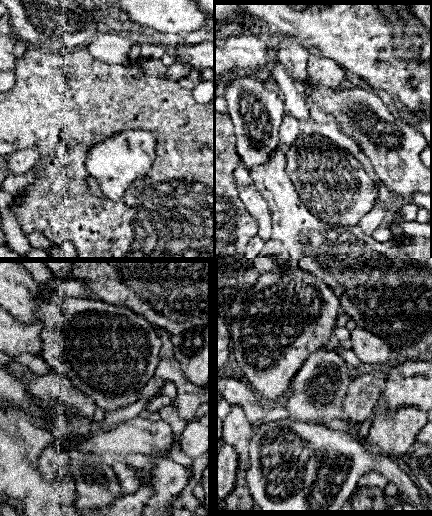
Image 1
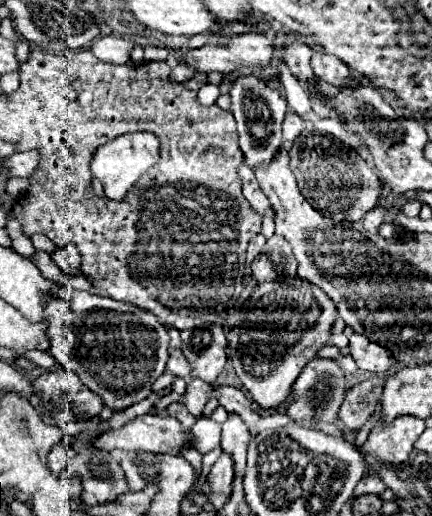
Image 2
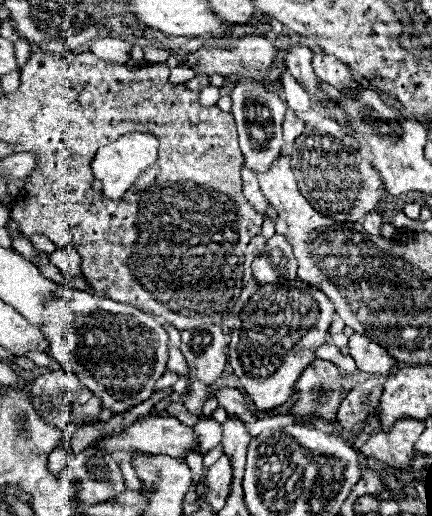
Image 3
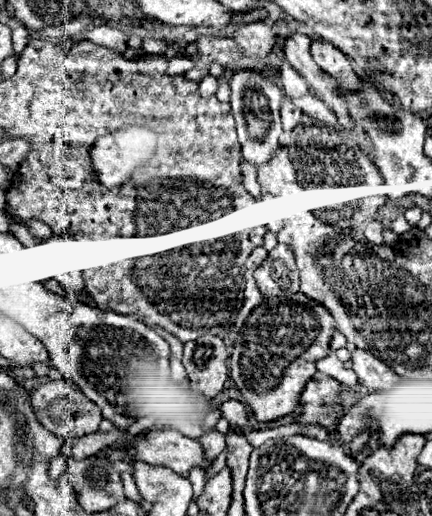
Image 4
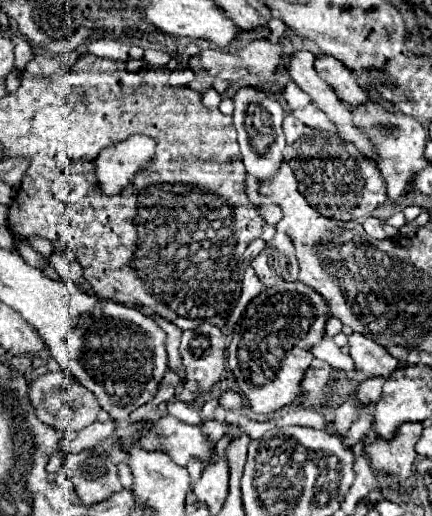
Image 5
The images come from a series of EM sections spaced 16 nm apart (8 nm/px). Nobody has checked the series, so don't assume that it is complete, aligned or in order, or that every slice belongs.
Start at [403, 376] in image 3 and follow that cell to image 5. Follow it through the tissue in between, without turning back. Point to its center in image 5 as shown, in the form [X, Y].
[410, 395]

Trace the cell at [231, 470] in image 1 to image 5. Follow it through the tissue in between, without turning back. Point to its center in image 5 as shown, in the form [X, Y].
[211, 490]

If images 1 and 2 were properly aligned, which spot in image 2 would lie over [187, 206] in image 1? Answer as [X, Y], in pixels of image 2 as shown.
[191, 207]

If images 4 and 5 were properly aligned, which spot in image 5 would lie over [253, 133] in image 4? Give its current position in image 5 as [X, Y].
[255, 145]

